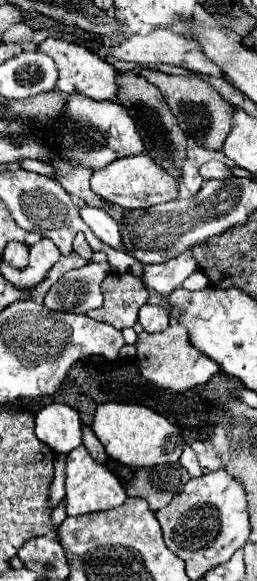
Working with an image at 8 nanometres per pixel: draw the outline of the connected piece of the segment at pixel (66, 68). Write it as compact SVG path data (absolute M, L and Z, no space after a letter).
M48 38L42 44L39 44L38 51L54 58L58 70L60 70L60 78L58 78L58 88L66 94L72 92L82 92L88 94L90 98L96 100L114 100L118 94L118 84L116 84L116 68L104 60L100 60L100 56L96 56L94 52L90 52L84 46L66 42L66 40L54 40Z

